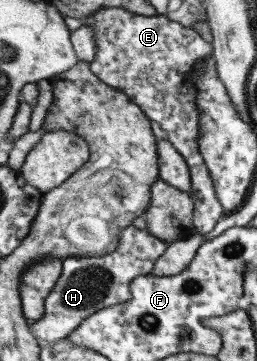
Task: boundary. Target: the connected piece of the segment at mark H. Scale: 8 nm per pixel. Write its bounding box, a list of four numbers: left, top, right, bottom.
[28,225,171,343]

